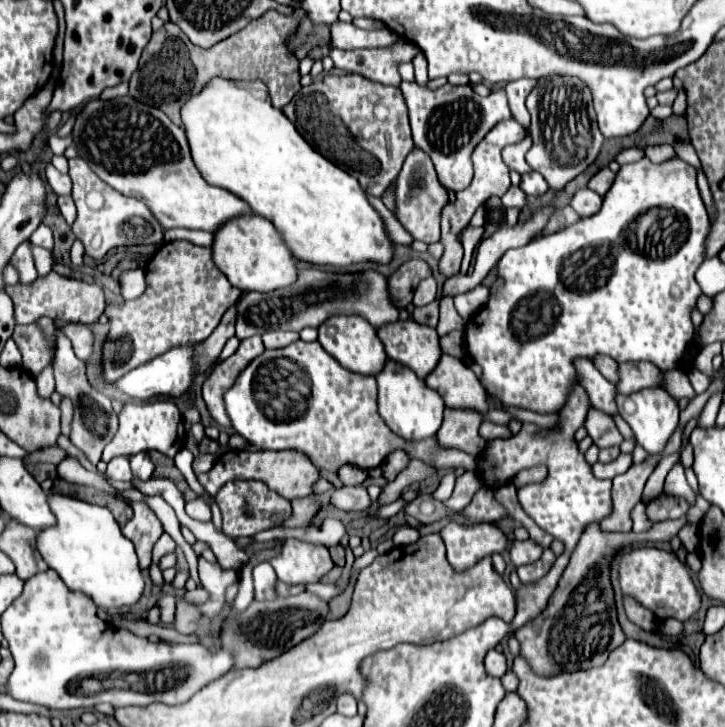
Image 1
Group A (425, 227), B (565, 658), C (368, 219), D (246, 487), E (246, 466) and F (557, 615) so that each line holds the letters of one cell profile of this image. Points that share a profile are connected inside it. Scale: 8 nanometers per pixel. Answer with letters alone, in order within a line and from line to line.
A
B F
C
D
E

